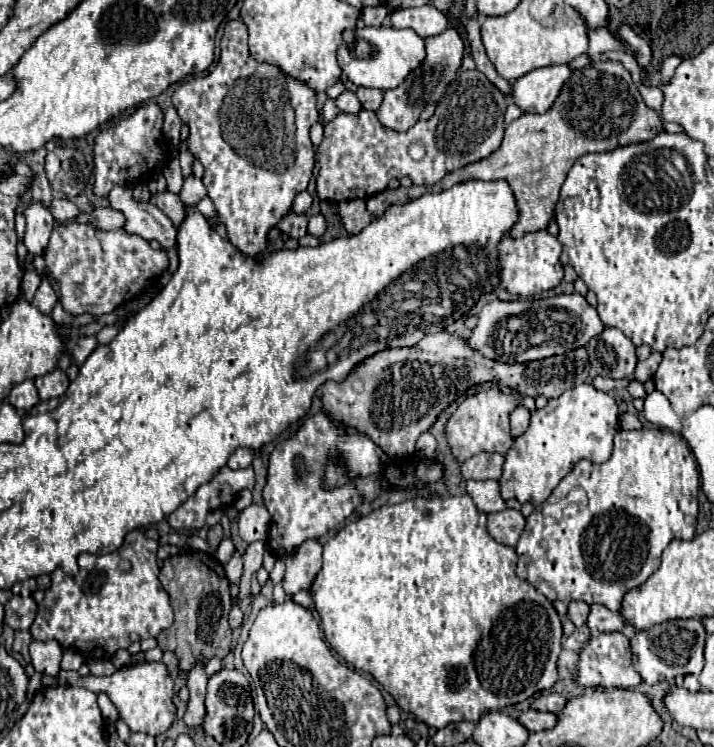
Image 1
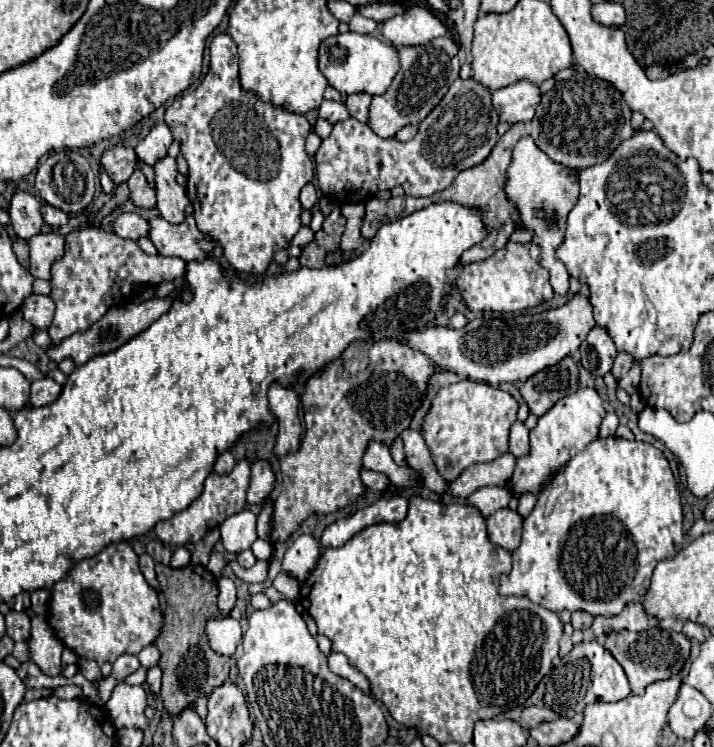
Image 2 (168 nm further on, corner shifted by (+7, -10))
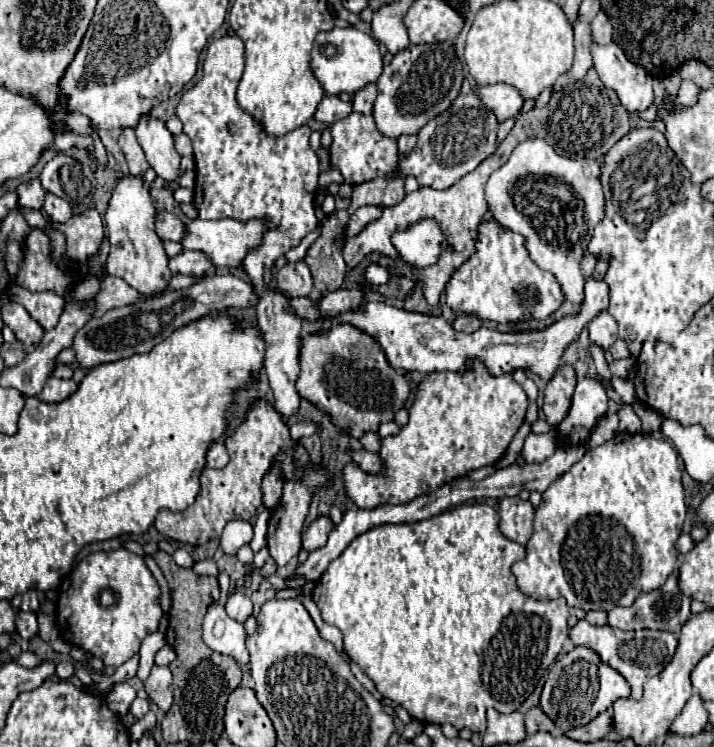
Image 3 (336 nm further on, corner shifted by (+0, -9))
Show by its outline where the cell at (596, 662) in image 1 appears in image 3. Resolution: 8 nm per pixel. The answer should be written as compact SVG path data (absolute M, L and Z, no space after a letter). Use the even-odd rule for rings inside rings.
M574 647L570 653L560 657L548 671L550 673L540 697L540 707L556 723L560 731L586 725L598 713L606 711L614 699L630 695L630 685L626 683L626 679L622 679L622 675L618 675L618 671L614 671L608 663L602 663L602 659L598 659L598 653L590 651L590 647ZM600 665L602 681L598 675Z

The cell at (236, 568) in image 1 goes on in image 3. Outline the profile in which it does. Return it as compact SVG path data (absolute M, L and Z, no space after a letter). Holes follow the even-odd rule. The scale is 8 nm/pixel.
M242 591L230 593L230 597L228 597L228 601L226 601L226 613L228 613L232 619L244 623L246 617L252 615L252 601L250 601L250 597L248 597L246 593L242 593Z

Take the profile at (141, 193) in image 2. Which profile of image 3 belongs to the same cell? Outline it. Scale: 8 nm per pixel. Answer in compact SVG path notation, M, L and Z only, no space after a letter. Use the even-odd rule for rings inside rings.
M124 129L124 133L122 133L118 143L120 143L120 147L122 147L124 155L126 155L126 161L128 161L128 167L130 167L130 175L142 175L144 177L144 173L150 169L150 165L148 165L148 161L144 157L142 147L136 141L134 131L132 129Z

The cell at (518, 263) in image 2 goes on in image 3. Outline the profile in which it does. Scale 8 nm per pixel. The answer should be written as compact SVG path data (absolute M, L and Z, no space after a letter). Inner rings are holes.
M496 221L480 225L476 253L450 277L446 285L446 303L452 311L478 315L486 321L506 323L522 321L526 315L542 319L554 313L564 293L550 271L542 271L528 255L524 237L520 233L504 231Z

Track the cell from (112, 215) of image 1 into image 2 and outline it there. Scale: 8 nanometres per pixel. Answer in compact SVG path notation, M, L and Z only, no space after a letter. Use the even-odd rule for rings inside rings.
M121 214L111 224L111 228L115 228L115 234L121 238L139 240L143 236L149 236L149 220L139 214Z

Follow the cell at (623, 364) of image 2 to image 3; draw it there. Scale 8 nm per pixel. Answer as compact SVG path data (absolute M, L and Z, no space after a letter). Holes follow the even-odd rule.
M618 339L612 347L610 347L610 353L614 359L626 359L630 357L630 351L628 351L628 343L624 339Z

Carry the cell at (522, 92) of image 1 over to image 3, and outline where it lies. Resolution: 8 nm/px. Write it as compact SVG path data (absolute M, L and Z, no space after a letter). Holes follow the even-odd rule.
M496 83L496 85L486 85L478 89L484 105L494 111L498 121L512 119L520 113L524 99L516 87L510 87L506 83Z

